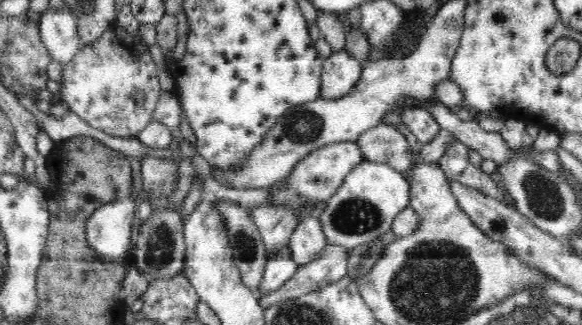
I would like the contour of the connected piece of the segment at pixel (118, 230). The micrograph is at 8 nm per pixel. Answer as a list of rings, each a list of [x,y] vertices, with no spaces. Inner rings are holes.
[[[130,195],[99,206],[87,218],[88,246],[102,260],[119,263],[130,258],[133,249],[131,222],[137,210],[137,204]]]

